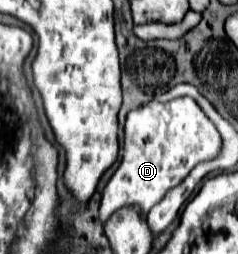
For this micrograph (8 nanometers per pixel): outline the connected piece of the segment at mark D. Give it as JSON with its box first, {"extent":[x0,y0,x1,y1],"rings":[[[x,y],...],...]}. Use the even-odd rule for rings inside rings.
{"extent":[99,97,221,224],"rings":[[[189,97],[173,99],[169,103],[147,103],[129,111],[125,123],[123,159],[107,189],[102,192],[99,220],[105,224],[115,211],[127,205],[139,205],[147,215],[149,209],[163,199],[169,187],[179,185],[197,163],[217,157],[219,147],[221,137],[217,129]]]}

